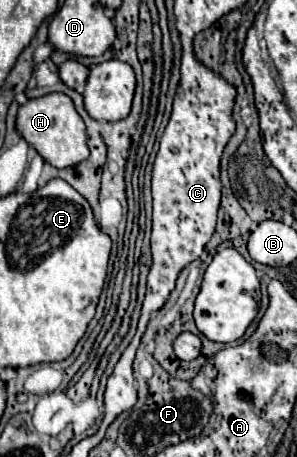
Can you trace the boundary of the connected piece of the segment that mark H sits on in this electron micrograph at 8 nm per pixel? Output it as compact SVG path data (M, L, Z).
M48 93L24 103L18 111L16 127L20 135L44 157L44 161L58 169L78 165L90 155L86 125L74 107L74 101L64 93Z

